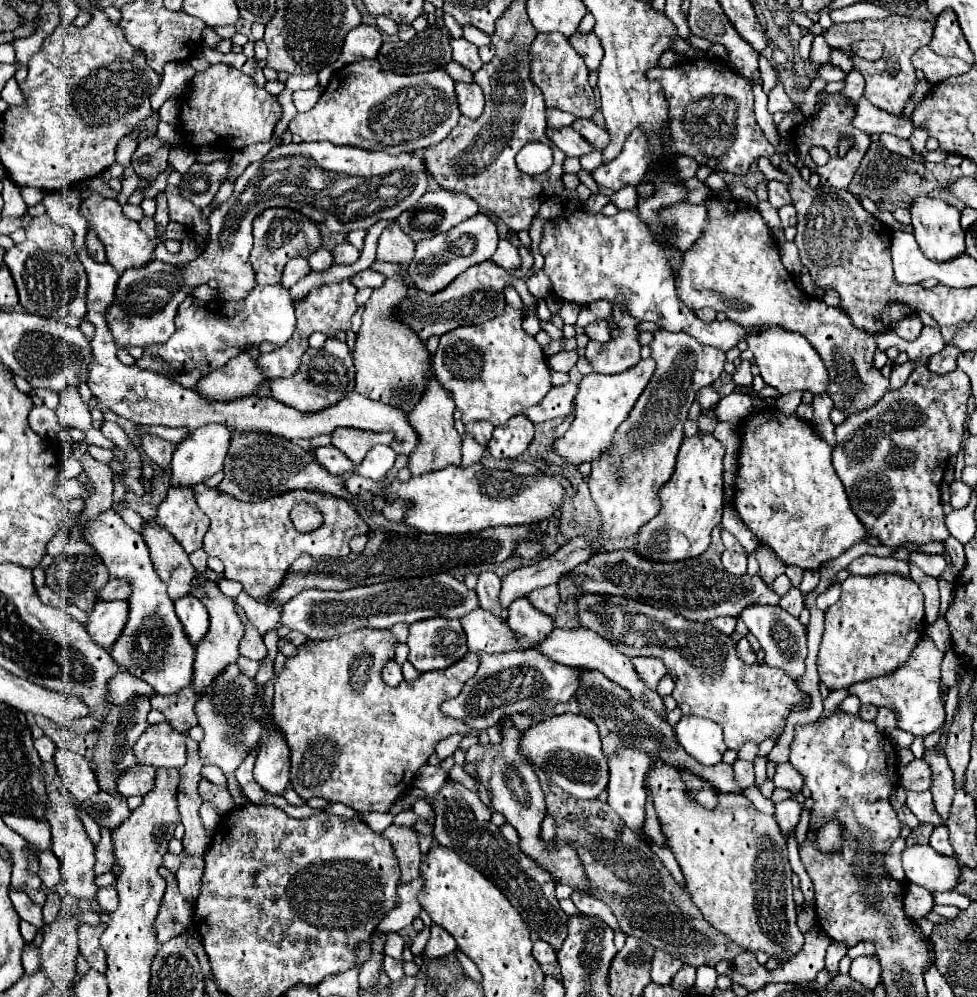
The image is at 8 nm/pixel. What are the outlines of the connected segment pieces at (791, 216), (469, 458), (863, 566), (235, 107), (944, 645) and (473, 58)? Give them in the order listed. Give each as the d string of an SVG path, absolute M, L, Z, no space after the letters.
M784 205L780 211L780 221L782 221L782 227L794 227L796 225L796 213L794 213L794 205Z
M470 435L464 436L462 440L462 467L468 467L481 460L485 448L479 445Z
M862 555L854 559L846 571L850 575L876 575L876 573L900 573L908 577L908 563L896 561L892 557L874 557L874 555Z
M210 65L206 71L196 73L192 79L192 93L182 101L180 111L184 129L190 133L190 145L210 145L214 149L244 149L252 143L268 143L276 123L282 119L282 105L278 97L258 87L250 75L244 75L232 65Z
M938 619L932 627L928 627L926 635L936 643L936 647L940 651L948 651L952 649L952 641L950 641L950 631L948 631L948 625L944 619Z
M464 37L452 39L450 47L452 47L452 59L458 61L460 65L464 65L466 69L478 71L482 67L482 61L480 61L480 55L478 55L478 47L472 45L470 41L466 41Z

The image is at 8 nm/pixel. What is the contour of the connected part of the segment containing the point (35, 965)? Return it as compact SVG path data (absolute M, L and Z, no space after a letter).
M28 943L24 947L22 967L24 967L24 973L36 973L40 969L40 949L34 947L34 943Z

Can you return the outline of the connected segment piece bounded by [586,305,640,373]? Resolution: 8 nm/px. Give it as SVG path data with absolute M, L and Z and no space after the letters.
M614 305L614 321L622 329L620 337L610 339L608 343L586 345L586 357L596 373L622 373L640 361L640 343L636 331L638 319Z

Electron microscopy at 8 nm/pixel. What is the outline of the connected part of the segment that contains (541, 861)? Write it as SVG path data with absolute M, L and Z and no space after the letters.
M506 723L502 729L500 745L494 745L494 747L492 745L474 745L466 751L466 761L472 761L478 765L478 777L490 795L492 809L502 813L506 817L506 821L518 831L522 853L526 853L542 869L552 873L556 883L568 885L574 891L582 889L582 893L590 893L592 891L590 881L586 881L584 865L582 865L574 845L564 843L564 841L544 841L540 837L540 825L546 817L544 791L540 787L540 781L538 781L534 769L526 761L522 761L522 757L518 755L518 739L520 739L520 731L514 729L510 723Z

